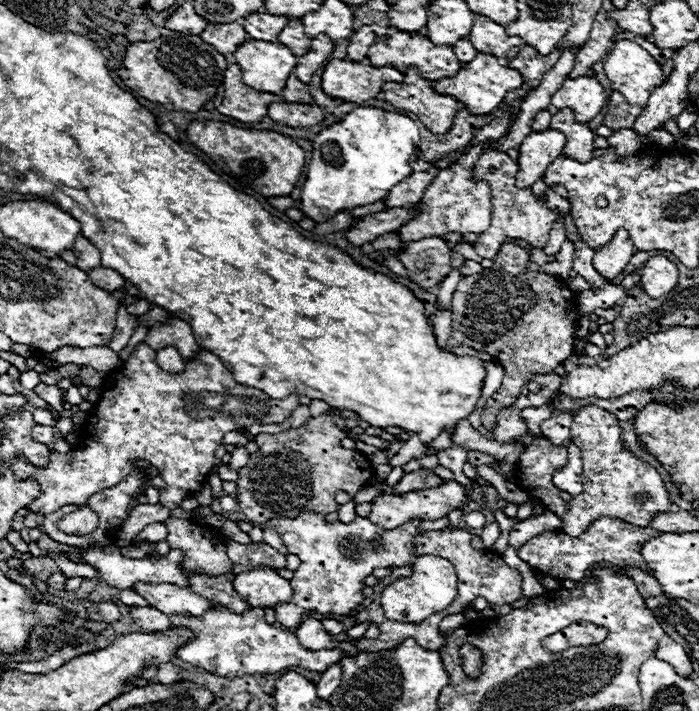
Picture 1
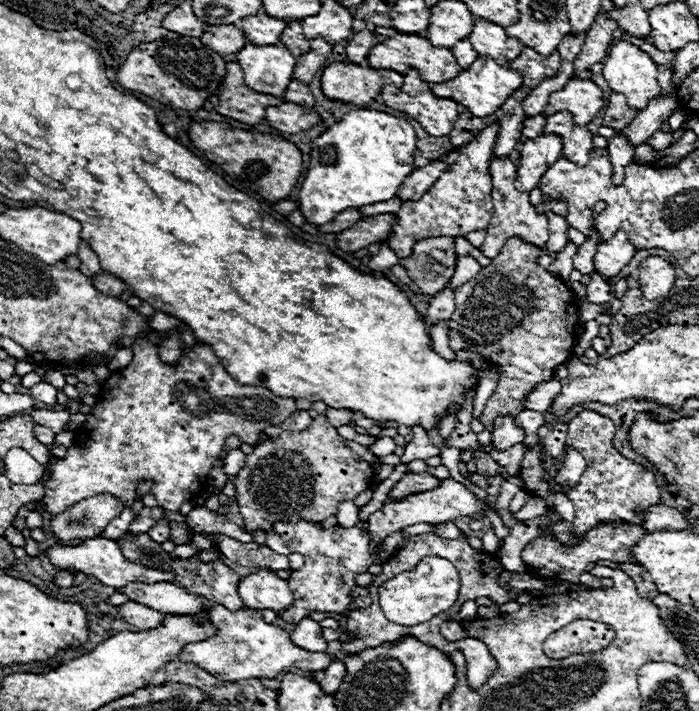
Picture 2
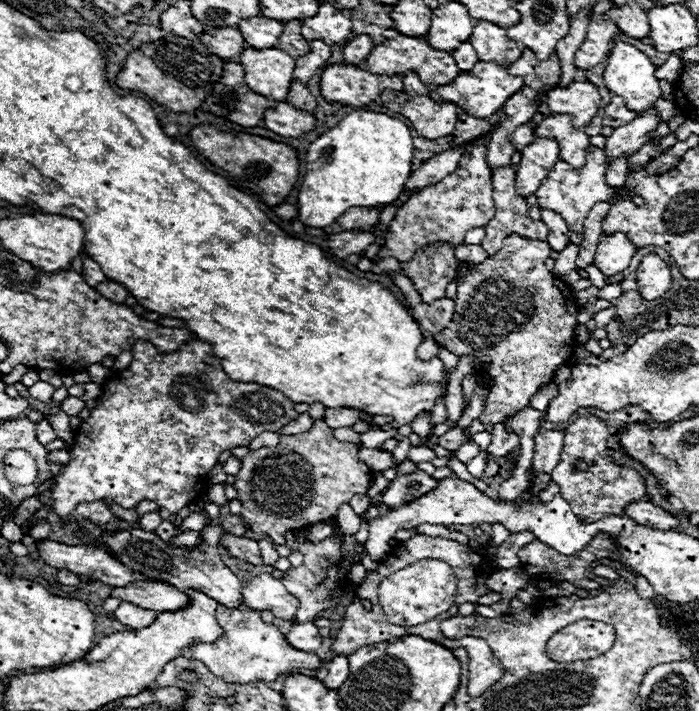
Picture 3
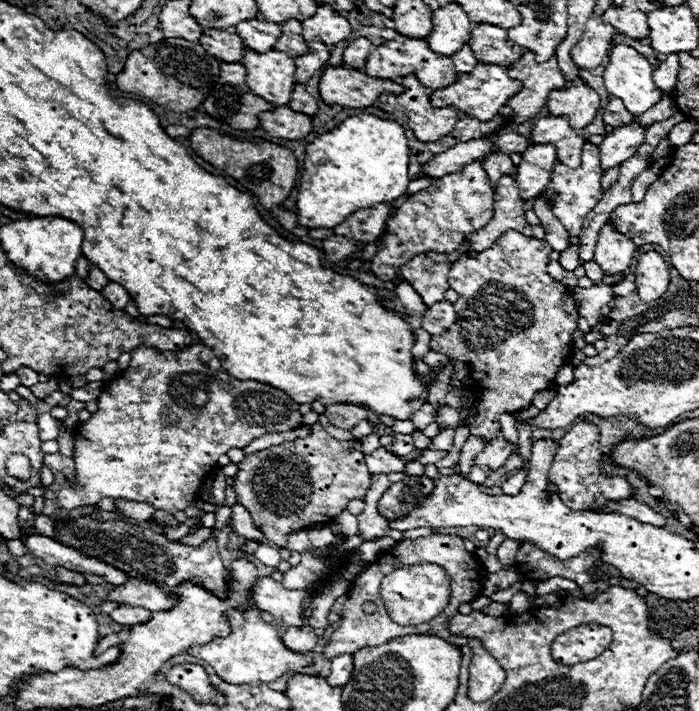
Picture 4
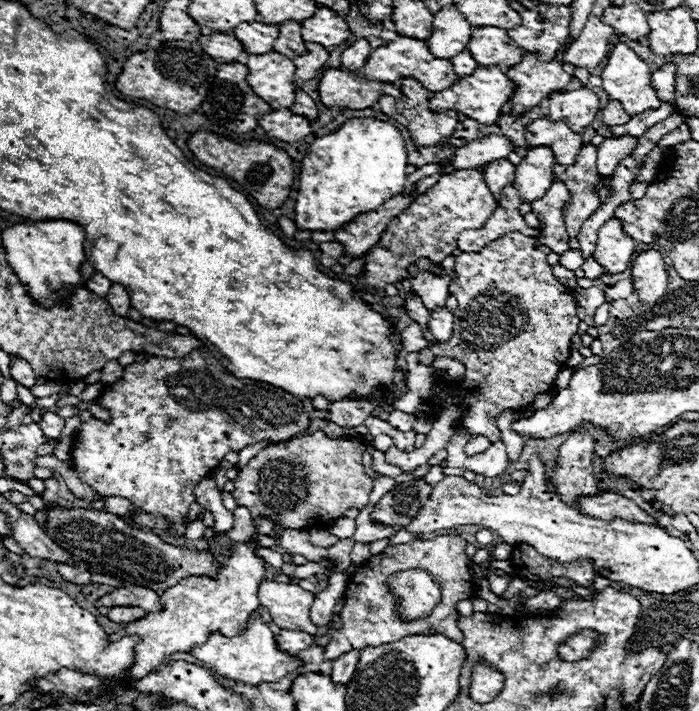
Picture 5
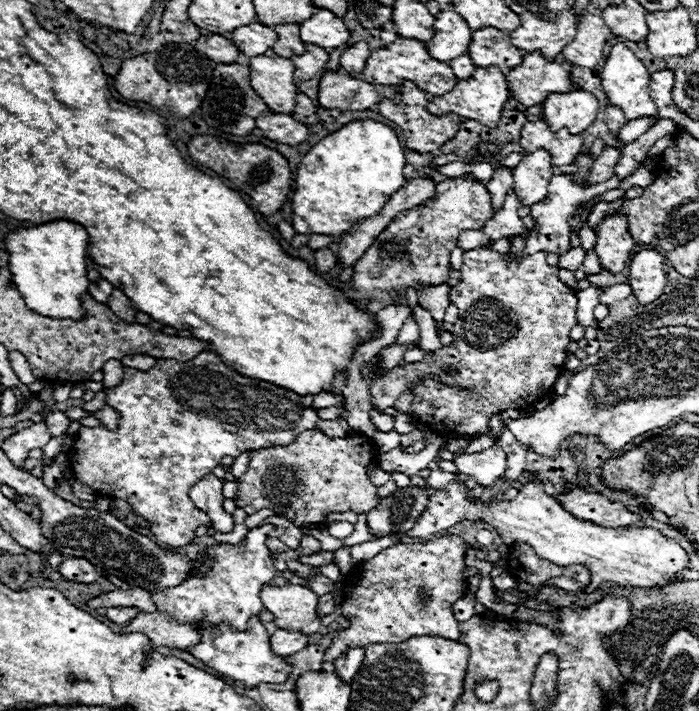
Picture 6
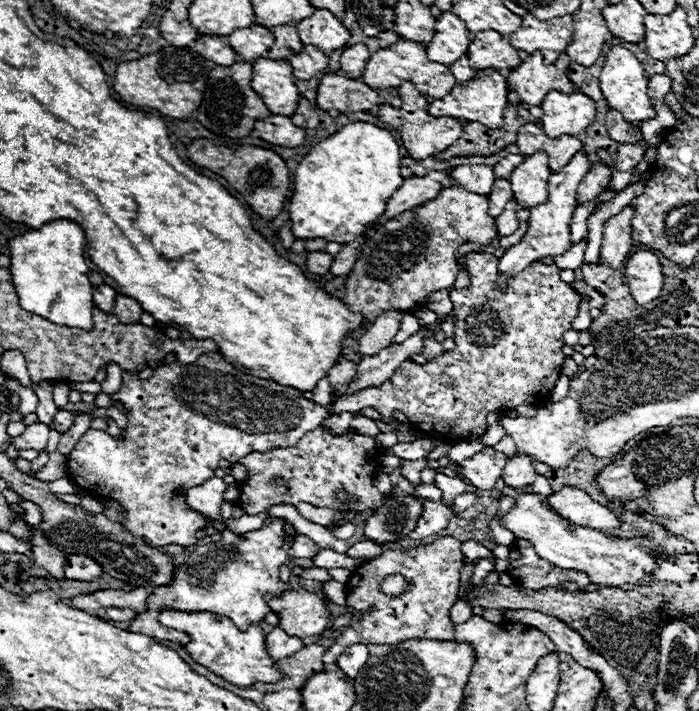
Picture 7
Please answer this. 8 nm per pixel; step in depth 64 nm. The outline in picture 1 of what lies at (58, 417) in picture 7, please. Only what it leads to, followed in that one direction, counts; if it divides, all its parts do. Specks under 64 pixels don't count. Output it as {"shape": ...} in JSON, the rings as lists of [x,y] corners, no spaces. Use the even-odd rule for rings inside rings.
{"shape":[[[36,424],[36,426],[32,428],[32,438],[34,438],[36,442],[40,442],[40,444],[50,446],[50,444],[54,442],[54,432],[52,432],[50,426],[40,426],[40,424]]]}

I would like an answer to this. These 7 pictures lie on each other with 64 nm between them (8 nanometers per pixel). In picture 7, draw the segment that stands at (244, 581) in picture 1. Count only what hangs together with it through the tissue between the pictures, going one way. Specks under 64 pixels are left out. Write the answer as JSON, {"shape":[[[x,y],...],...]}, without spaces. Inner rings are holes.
{"shape":[[[300,586],[282,592],[280,598],[266,594],[264,600],[278,616],[278,626],[290,636],[318,636],[330,624],[330,610],[324,604],[324,598]]]}

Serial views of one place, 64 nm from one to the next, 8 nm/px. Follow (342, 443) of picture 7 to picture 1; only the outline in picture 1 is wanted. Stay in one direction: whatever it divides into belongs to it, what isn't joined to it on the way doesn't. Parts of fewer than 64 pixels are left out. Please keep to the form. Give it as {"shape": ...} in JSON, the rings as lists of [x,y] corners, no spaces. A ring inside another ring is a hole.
{"shape":[[[328,412],[308,418],[308,422],[296,430],[258,434],[256,444],[260,450],[250,454],[248,464],[236,480],[236,502],[246,518],[250,522],[266,522],[276,516],[292,518],[308,510],[320,512],[322,516],[336,512],[338,504],[334,502],[334,494],[338,490],[354,496],[374,476],[366,456],[358,450],[340,448],[344,436]]]}

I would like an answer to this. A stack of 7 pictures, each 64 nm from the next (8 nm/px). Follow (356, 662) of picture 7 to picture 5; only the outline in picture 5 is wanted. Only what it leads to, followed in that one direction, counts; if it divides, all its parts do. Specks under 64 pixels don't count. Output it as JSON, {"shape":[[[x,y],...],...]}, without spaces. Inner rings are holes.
{"shape":[[[346,652],[344,656],[338,656],[332,662],[332,674],[330,674],[330,678],[336,684],[348,684],[352,680],[354,670],[356,670],[356,662],[358,662],[358,654],[360,652]]]}

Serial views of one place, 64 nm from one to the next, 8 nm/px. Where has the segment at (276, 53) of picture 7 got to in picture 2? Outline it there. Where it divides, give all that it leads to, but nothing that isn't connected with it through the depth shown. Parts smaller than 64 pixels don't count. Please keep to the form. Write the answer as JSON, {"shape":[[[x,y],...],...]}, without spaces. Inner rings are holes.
{"shape":[[[298,20],[288,22],[288,26],[284,28],[284,32],[280,34],[280,42],[294,54],[294,56],[302,56],[310,50],[310,44],[306,40],[306,36],[302,34],[302,24]]]}

